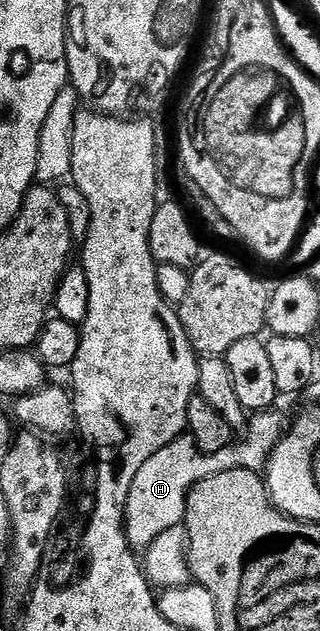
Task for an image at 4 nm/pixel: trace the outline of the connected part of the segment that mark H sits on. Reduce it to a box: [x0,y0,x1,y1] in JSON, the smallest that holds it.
[126,410,289,551]

